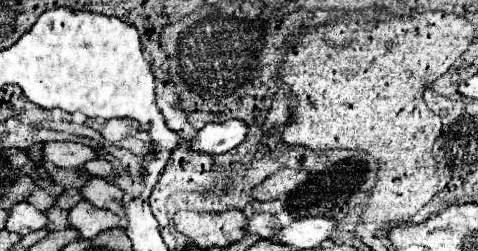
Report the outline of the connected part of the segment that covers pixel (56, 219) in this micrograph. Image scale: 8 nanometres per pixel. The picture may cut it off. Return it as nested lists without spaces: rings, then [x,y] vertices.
[[[51,207],[51,209],[45,211],[45,215],[47,215],[47,227],[45,227],[45,229],[55,231],[55,229],[65,229],[65,227],[69,227],[69,225],[67,225],[67,211],[63,211],[63,209],[59,209],[59,207]]]

